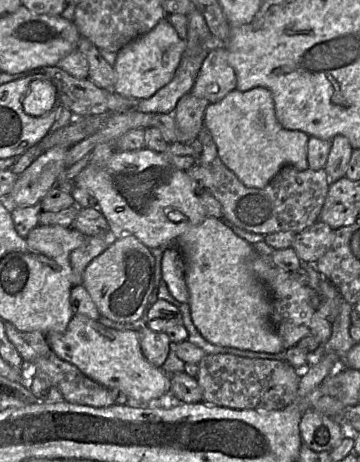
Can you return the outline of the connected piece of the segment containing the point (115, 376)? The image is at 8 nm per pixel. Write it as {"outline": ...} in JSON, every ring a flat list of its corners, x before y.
{"outline":[[74,314,67,329,62,333,48,333,46,334,46,340,48,342,48,345,50,346,50,349,62,360,69,362,76,366,84,375,89,377,90,379,96,381,97,383,107,387,108,389,112,388,118,388,119,390,123,391,129,401,134,401,138,404,151,404,158,401,158,398,161,398,163,395,166,395,170,391,170,375,165,373,162,368,158,368,153,366,143,355,143,352,141,350,140,342,138,333,134,330,116,330,112,328,108,328,102,324,100,324,95,320,90,319,89,317,82,315,82,314]]}

